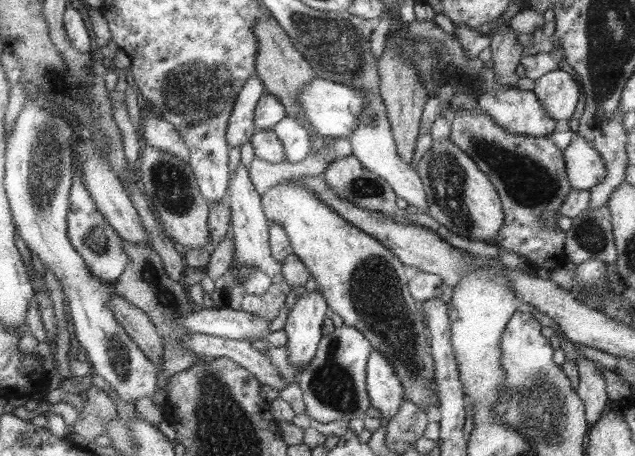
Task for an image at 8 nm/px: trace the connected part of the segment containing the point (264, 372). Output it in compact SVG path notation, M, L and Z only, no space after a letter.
M193 333L183 339L183 345L186 345L187 350L196 355L236 361L238 365L244 366L255 374L266 387L274 388L278 392L289 385L282 379L270 358L252 347L252 343L246 340L224 339L215 335Z

